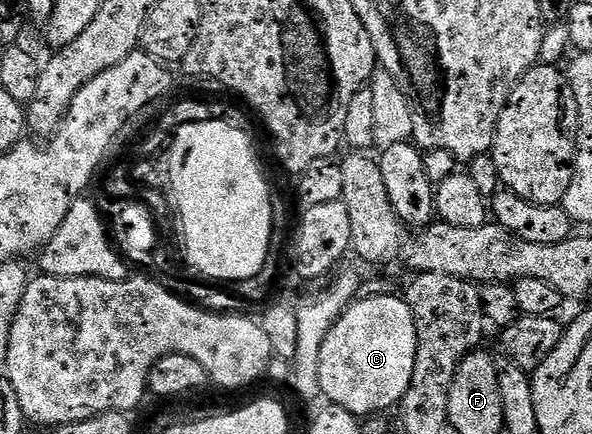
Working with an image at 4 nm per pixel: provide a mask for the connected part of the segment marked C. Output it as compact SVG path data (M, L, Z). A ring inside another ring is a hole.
M393 293L380 294L373 298L359 297L344 311L335 326L328 332L323 347L320 348L320 388L321 397L327 403L334 403L348 412L378 414L381 410L390 410L401 403L404 392L412 380L412 368L416 364L416 324L408 308L405 297L394 298Z

